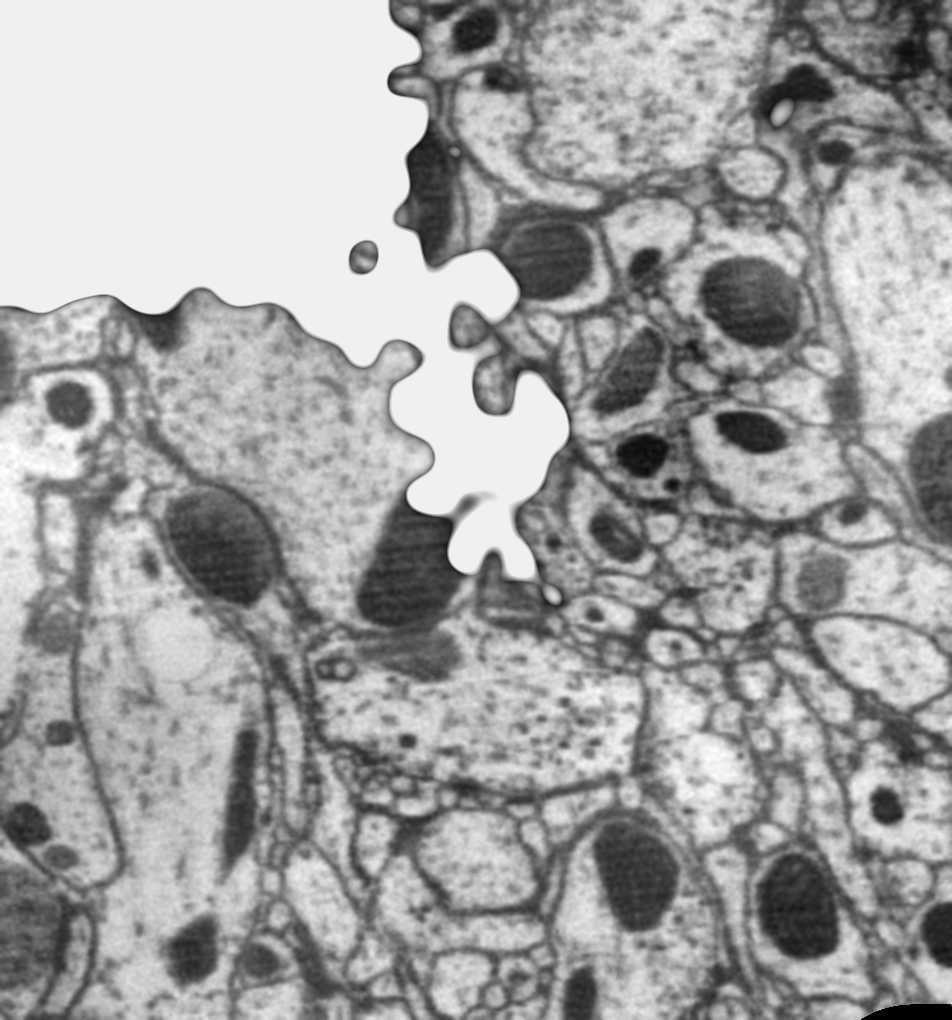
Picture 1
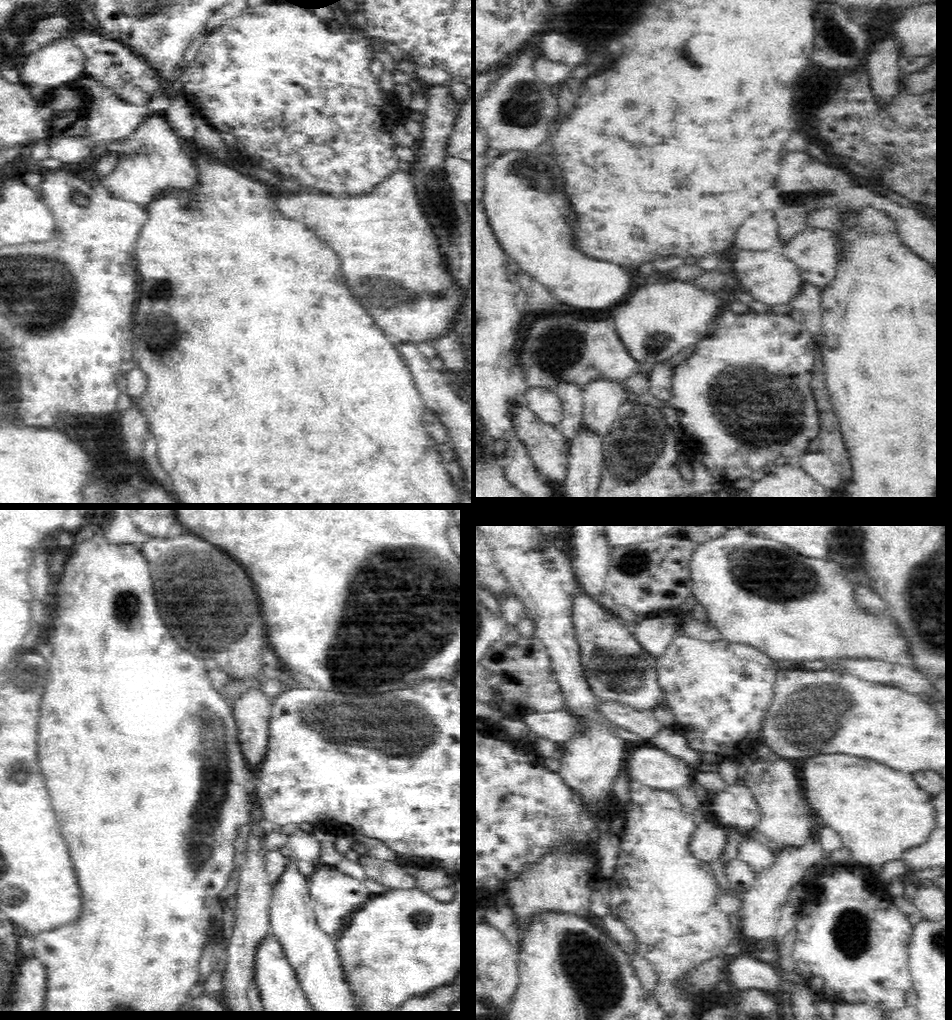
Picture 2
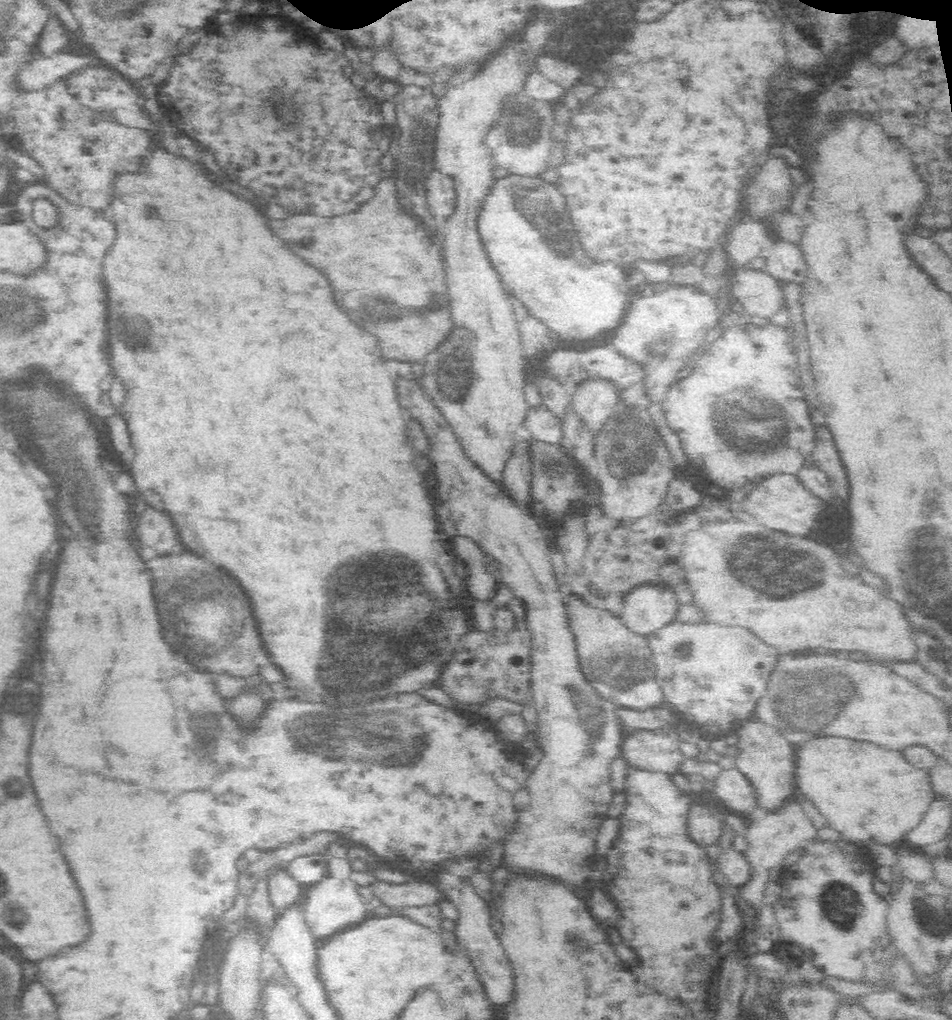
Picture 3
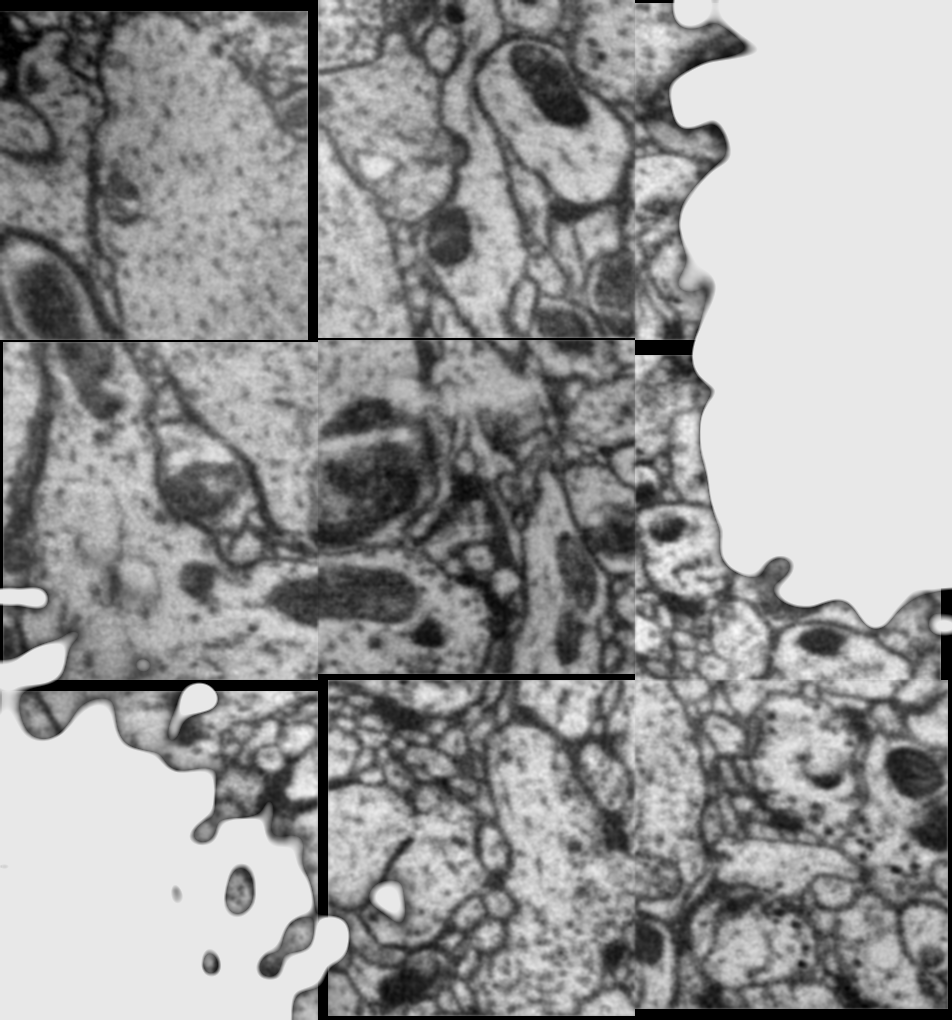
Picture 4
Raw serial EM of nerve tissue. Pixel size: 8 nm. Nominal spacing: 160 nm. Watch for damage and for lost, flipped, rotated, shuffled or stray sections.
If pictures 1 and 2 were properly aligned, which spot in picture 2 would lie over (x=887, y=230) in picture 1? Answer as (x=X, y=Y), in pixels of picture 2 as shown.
(x=893, y=341)

